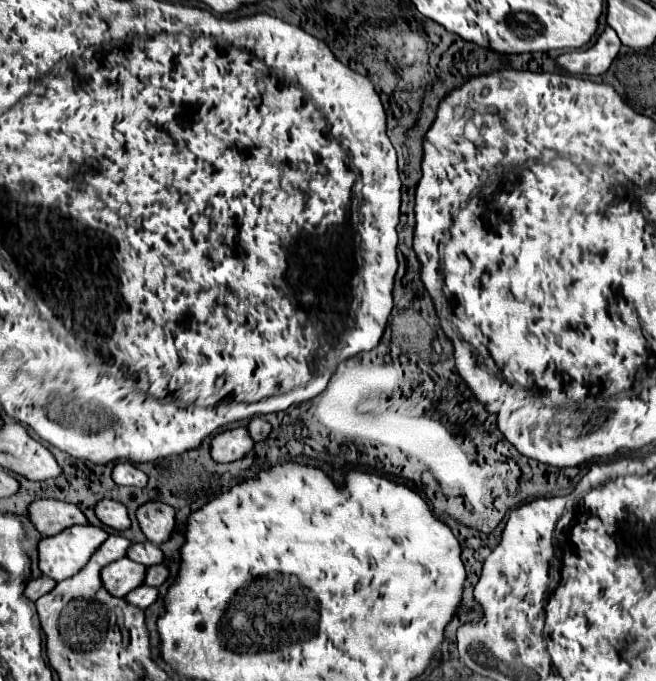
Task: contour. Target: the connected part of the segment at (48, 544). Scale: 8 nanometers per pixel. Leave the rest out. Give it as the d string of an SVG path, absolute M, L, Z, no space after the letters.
M76 525L54 537L44 537L38 543L40 569L54 581L70 579L86 567L106 539L108 533L94 525Z

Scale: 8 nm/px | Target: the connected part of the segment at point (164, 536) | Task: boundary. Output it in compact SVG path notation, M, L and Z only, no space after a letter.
M150 501L138 507L136 513L142 533L156 545L162 545L170 539L176 527L176 511L160 501Z

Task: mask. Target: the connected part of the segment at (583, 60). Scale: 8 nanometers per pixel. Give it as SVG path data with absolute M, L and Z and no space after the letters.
M606 27L598 41L584 51L570 51L558 57L558 65L574 75L602 75L620 53L620 39L612 27Z

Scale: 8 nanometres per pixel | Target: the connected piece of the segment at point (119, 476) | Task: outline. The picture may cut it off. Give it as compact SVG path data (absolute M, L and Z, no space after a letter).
M118 463L112 471L112 479L118 485L140 487L140 489L144 489L148 485L148 475L144 471L140 471L134 463Z

